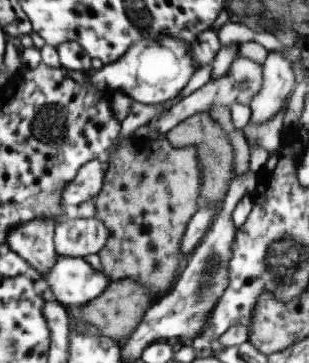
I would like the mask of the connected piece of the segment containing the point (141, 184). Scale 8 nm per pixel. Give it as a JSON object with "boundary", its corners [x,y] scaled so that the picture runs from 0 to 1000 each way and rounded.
{"boundary":[[[534,369],[511,383],[485,383],[489,413],[447,405],[434,377],[401,386],[356,441],[333,523],[311,543],[314,595],[356,634],[343,680],[320,705],[333,747],[366,777],[437,766],[447,782],[472,791],[492,824],[531,818],[560,796],[576,758],[599,741],[612,711],[586,702],[586,658],[621,595],[638,587],[650,521],[650,449],[638,441],[631,405],[557,405]]]}

